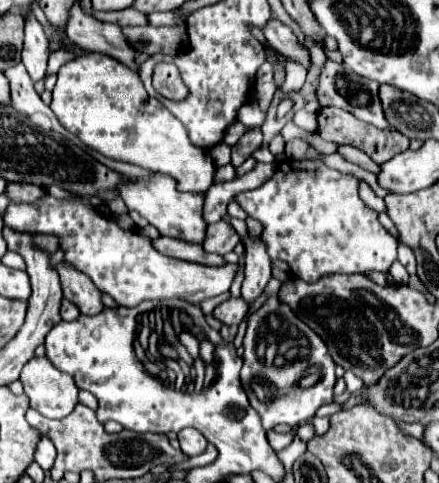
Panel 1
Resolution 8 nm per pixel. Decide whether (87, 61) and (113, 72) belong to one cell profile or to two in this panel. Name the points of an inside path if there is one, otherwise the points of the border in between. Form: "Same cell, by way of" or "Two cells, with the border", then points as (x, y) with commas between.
Same cell, by way of (100, 70)

